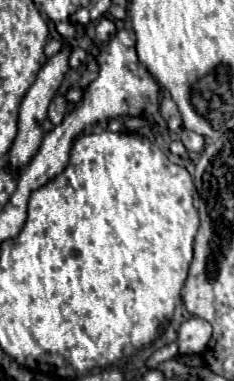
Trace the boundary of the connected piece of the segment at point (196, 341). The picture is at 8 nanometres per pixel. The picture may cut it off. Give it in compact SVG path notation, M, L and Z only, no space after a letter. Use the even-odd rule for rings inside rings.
M191 316L189 320L185 320L179 328L179 354L199 354L205 350L205 346L209 344L213 336L213 328L209 322Z

